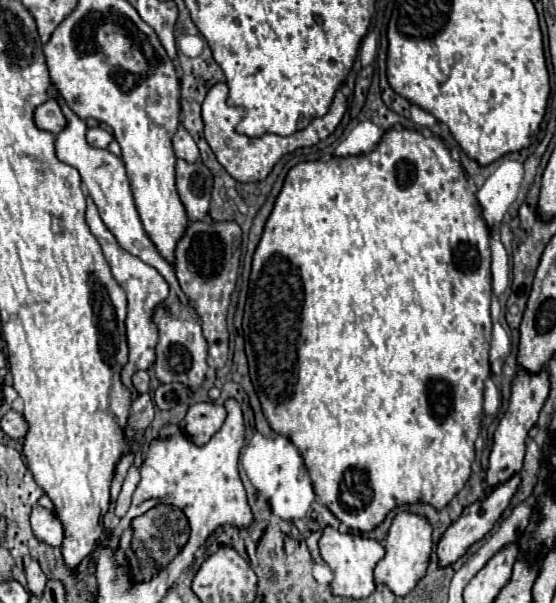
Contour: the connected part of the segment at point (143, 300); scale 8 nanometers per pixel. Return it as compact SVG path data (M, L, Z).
M88 198L88 210L86 210L86 222L92 230L92 234L98 238L102 250L104 250L104 258L110 264L112 276L114 280L124 288L126 296L128 296L128 316L126 316L126 340L128 340L128 364L122 368L120 372L120 380L122 384L126 384L126 388L130 388L130 398L134 400L138 396L136 390L132 390L132 380L130 376L136 370L148 370L154 364L154 348L158 342L158 330L152 322L152 314L156 310L156 304L160 304L166 296L168 296L168 282L160 276L160 272L156 268L150 268L150 264L138 260L136 256L132 256L130 252L126 252L124 248L118 246L118 242L114 240L114 234L102 224L102 218L98 216L96 204Z

